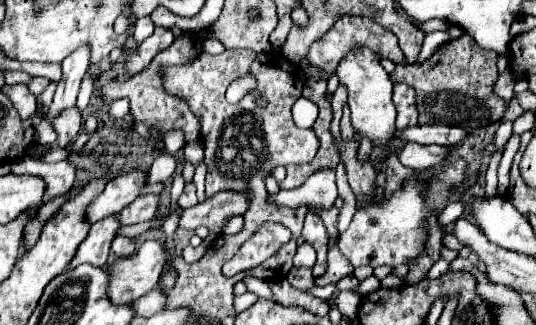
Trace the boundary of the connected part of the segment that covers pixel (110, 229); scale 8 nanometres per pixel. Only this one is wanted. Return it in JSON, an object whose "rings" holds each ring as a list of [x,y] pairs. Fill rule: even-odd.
{"rings":[[[109,216],[93,224],[87,238],[79,244],[75,258],[69,264],[69,270],[77,268],[79,264],[91,264],[91,266],[103,268],[107,264],[109,248],[111,248],[111,242],[117,230],[119,230],[117,216]]]}

